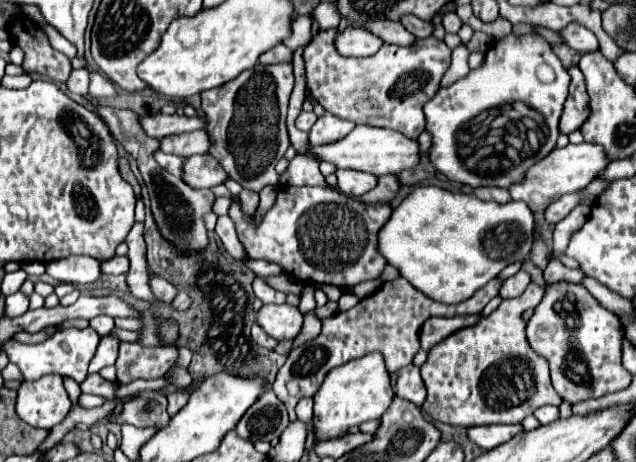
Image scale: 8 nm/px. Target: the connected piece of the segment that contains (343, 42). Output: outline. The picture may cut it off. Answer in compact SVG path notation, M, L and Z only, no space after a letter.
M346 28L336 36L336 50L340 56L372 56L384 42L362 28Z

